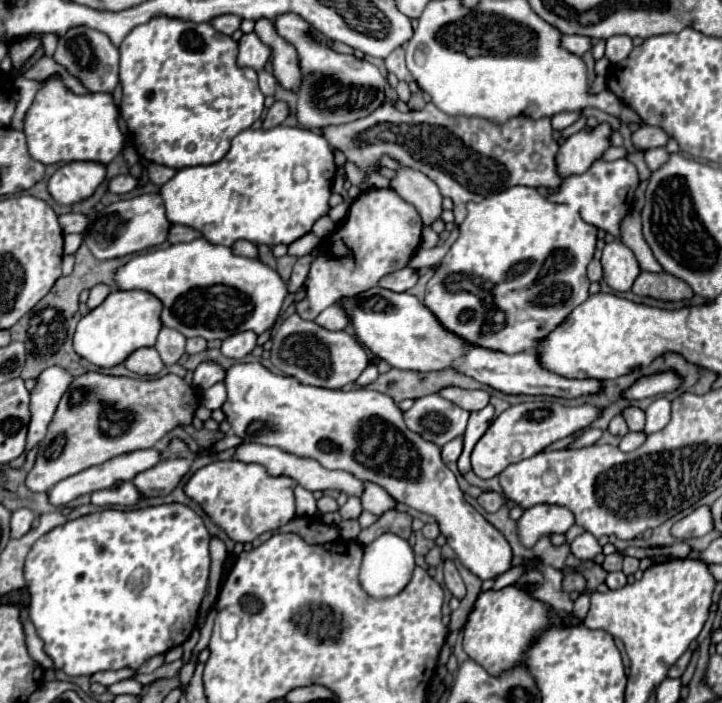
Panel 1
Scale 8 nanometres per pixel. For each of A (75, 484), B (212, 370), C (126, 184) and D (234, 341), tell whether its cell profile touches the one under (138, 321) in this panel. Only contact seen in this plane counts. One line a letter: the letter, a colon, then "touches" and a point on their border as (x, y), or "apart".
A: apart
B: apart
C: apart
D: apart

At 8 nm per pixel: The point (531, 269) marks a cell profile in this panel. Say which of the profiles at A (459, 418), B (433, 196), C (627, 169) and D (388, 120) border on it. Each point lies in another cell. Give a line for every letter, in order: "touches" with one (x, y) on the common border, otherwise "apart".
A: apart
B: apart
C: touches (576, 209)
D: touches (494, 194)

